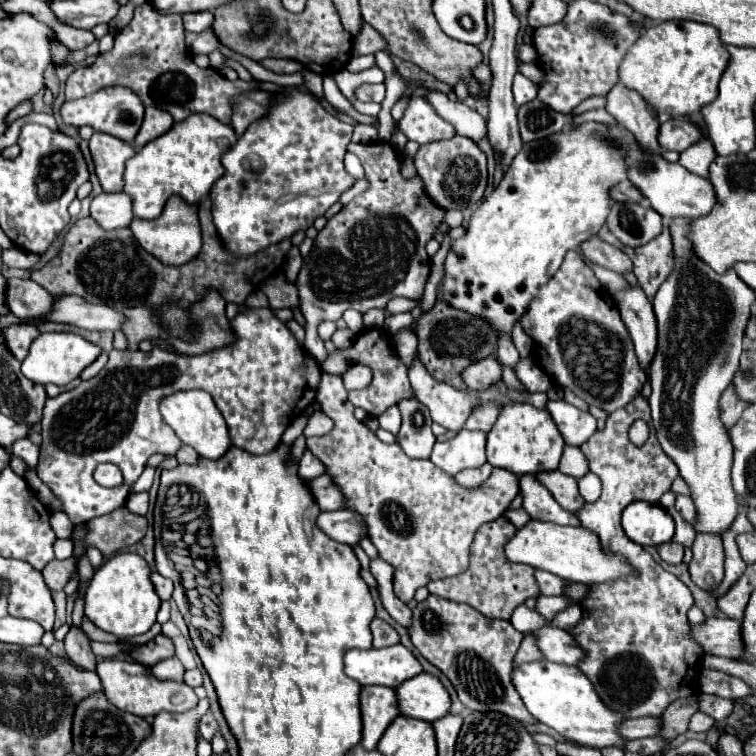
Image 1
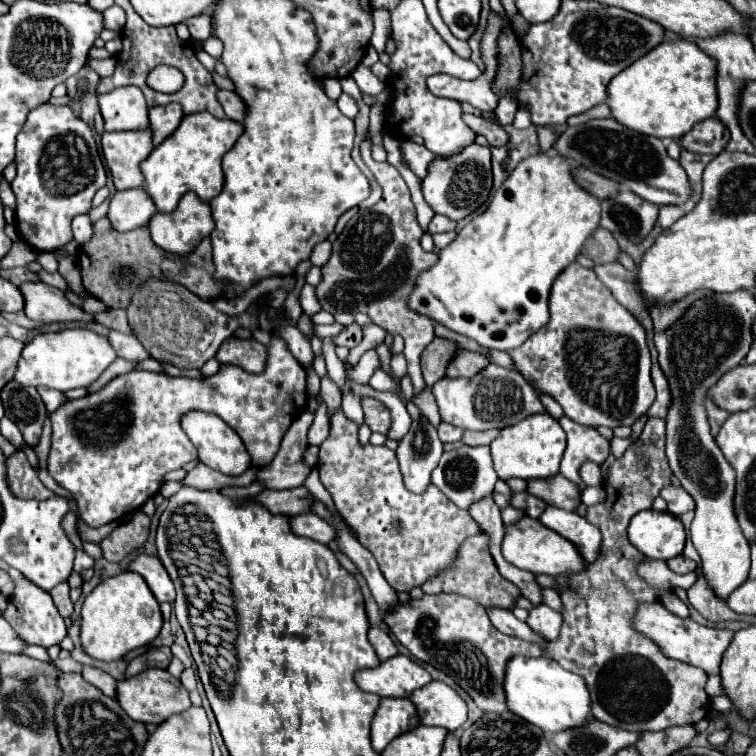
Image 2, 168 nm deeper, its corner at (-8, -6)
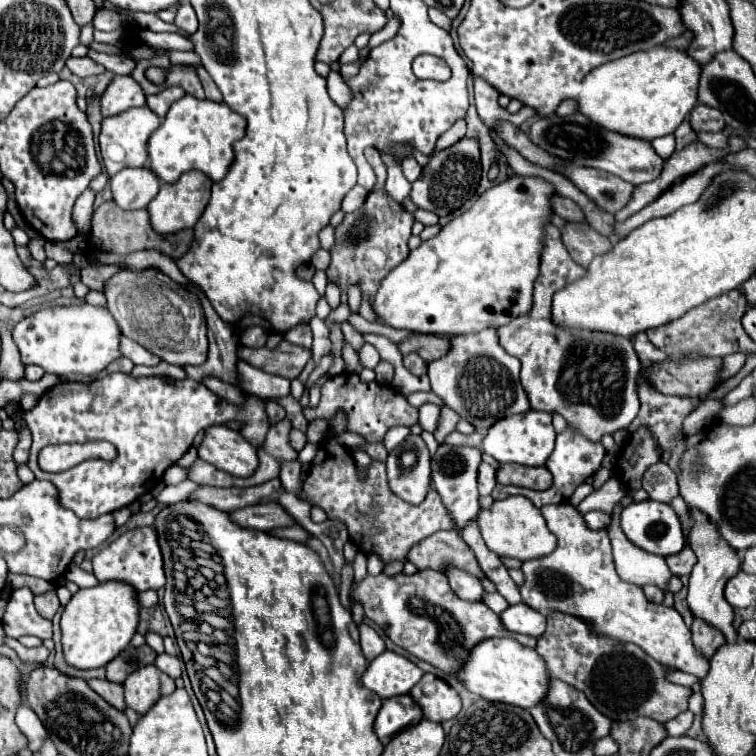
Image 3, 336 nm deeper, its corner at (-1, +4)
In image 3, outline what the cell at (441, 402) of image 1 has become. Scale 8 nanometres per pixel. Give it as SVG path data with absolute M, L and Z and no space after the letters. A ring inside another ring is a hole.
M495 328L451 338L449 352L427 364L427 376L431 390L477 430L487 430L501 418L529 410L519 384L519 362L501 348Z

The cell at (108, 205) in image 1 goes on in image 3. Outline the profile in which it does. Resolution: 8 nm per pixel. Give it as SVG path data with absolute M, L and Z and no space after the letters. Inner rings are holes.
M123 168L111 178L113 200L125 210L147 208L159 188L161 180L151 168Z

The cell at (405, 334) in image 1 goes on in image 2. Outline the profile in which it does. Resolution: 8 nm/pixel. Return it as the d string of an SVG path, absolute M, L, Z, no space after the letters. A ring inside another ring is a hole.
M426 386L426 390L420 392L418 396L412 396L412 402L414 402L414 406L416 406L416 408L418 408L434 426L440 424L440 414L438 414L434 396L432 396L432 392L430 392L428 386Z

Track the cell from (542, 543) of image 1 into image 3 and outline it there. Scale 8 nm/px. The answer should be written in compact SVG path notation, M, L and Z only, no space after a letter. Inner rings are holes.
M509 496L503 500L495 500L491 508L481 508L477 514L477 526L487 548L497 556L509 556L523 562L529 558L551 554L557 546L557 538L549 532L541 510L535 508L533 502L525 496Z

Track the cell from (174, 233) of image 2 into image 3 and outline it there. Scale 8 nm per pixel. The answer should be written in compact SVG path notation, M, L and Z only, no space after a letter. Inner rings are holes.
M193 170L189 174L183 174L177 182L173 184L163 184L159 194L149 202L149 214L151 214L151 226L153 230L157 230L159 234L173 234L177 230L183 228L193 228L197 218L201 218L207 202L209 202L209 194L211 194L211 178L201 174L199 170Z

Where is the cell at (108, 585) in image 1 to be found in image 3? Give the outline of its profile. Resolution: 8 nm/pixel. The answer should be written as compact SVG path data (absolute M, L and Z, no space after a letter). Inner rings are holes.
M103 582L95 588L73 594L61 616L61 644L65 662L79 670L93 670L111 662L129 646L129 640L137 632L139 608L137 592L123 582Z

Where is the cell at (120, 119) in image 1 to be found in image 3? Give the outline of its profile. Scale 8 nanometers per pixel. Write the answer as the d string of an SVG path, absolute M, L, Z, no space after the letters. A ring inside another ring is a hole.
M115 76L101 96L103 116L115 116L133 106L145 106L141 86L131 76Z

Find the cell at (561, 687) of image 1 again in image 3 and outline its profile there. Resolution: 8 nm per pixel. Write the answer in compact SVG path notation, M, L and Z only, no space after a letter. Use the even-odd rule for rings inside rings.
M485 638L469 650L465 664L457 672L457 680L473 694L491 700L505 702L521 708L531 708L541 698L545 698L549 688L549 672L545 670L545 662L541 656L521 646L515 638Z

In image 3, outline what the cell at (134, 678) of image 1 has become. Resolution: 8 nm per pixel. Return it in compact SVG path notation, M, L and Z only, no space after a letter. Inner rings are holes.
M149 664L141 670L135 670L125 680L125 702L139 714L145 714L161 696L175 690L173 678L163 674L157 666Z

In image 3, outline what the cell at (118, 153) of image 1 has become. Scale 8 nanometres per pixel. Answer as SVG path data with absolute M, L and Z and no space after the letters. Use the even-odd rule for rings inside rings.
M147 106L125 110L117 116L103 118L99 146L101 146L101 158L103 158L103 166L105 166L107 174L113 176L123 168L147 166L147 162L149 162L149 158L147 158L147 140L159 128L159 124L161 124L159 116L153 114Z

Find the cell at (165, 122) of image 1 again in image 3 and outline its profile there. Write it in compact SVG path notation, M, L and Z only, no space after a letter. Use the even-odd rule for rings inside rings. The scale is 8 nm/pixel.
M169 86L169 88L165 88L165 90L159 92L159 94L147 96L147 106L163 120L165 114L167 114L167 110L169 110L169 106L171 106L175 100L183 98L183 96L185 96L185 90L183 90L181 86Z

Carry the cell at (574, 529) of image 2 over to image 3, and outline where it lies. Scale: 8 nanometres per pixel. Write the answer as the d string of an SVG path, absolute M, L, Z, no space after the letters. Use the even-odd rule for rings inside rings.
M567 502L543 506L541 514L547 520L547 528L557 536L557 548L549 556L525 560L521 564L521 572L525 576L525 582L519 586L523 604L541 612L543 616L563 612L581 618L589 624L593 634L617 642L637 644L655 662L703 680L709 672L709 662L705 662L705 658L693 650L689 628L685 626L681 614L675 608L649 602L641 586L623 582L617 576L607 532L589 530L583 516Z

